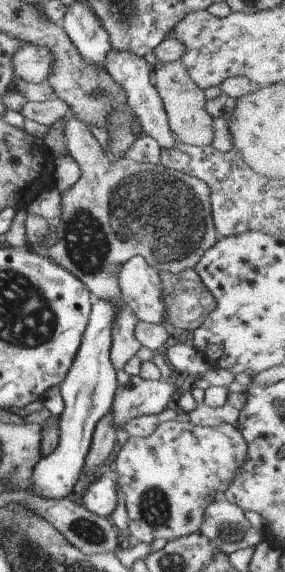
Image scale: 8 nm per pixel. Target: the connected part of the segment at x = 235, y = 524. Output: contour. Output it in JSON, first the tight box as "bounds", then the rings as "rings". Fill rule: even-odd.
{"bounds":[199,492,262,554],"rings":[[[219,492],[216,501],[205,508],[199,533],[217,552],[229,554],[254,548],[262,540],[262,532],[245,520],[242,511]]]}

